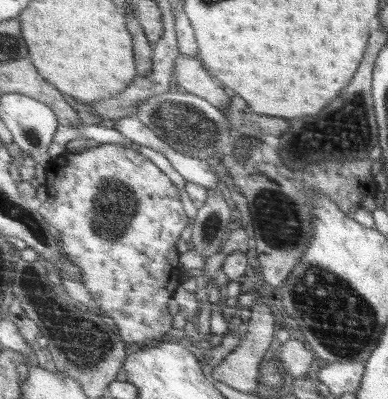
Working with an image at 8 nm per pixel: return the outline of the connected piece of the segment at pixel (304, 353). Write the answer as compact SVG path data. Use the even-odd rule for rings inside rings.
M293 338L278 346L278 354L275 359L281 360L285 365L285 371L291 380L300 376L305 376L307 369L313 361L313 352L307 347L306 343Z

